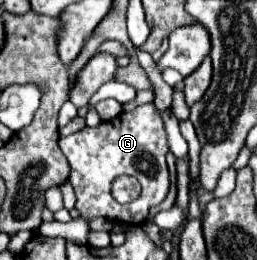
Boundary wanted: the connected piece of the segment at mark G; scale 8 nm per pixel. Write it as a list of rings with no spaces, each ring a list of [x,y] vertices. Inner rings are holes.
[[[144,104],[144,106],[138,106],[136,110],[132,112],[122,112],[120,118],[114,118],[110,122],[100,122],[100,126],[96,128],[84,128],[72,136],[66,136],[66,138],[60,138],[60,150],[64,152],[64,156],[68,158],[70,162],[70,184],[76,192],[76,208],[82,212],[82,218],[78,220],[72,220],[68,224],[62,224],[62,222],[44,222],[42,228],[38,228],[40,234],[44,236],[62,236],[66,240],[72,240],[76,244],[82,244],[86,240],[86,234],[88,234],[88,224],[86,220],[88,218],[96,218],[96,216],[102,216],[102,218],[108,218],[108,220],[114,220],[114,222],[122,222],[122,224],[142,224],[146,218],[148,218],[148,212],[152,206],[158,206],[166,194],[168,194],[168,188],[170,188],[170,180],[168,180],[168,168],[166,168],[166,152],[168,152],[168,136],[166,136],[166,130],[164,130],[164,120],[160,116],[160,112],[156,110],[154,104]],[[120,174],[128,174],[128,176],[134,176],[140,184],[142,184],[142,194],[132,200],[130,204],[118,204],[112,194],[110,194],[110,186],[112,182],[120,176]]]

